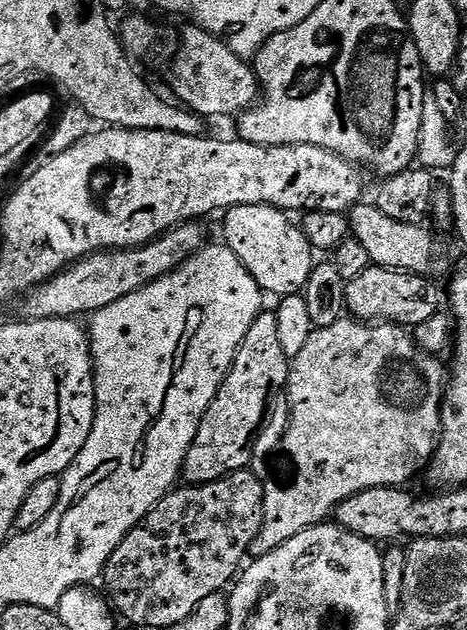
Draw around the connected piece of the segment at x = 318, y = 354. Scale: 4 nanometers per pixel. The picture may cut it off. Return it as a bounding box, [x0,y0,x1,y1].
[250,319,449,558]

